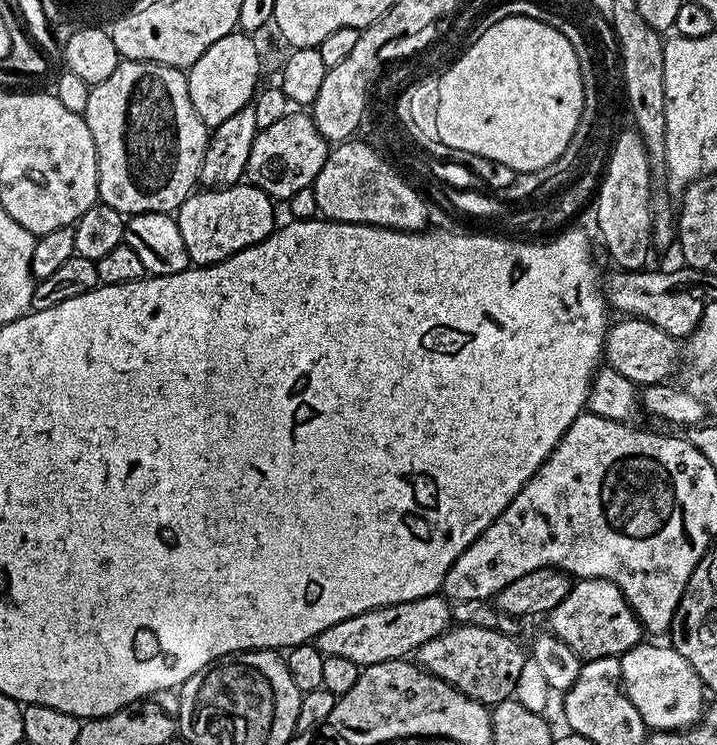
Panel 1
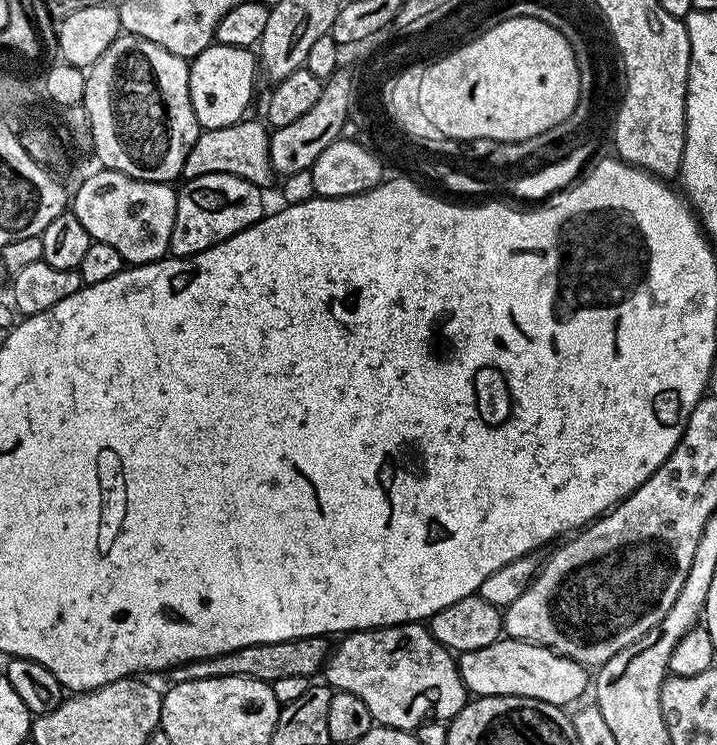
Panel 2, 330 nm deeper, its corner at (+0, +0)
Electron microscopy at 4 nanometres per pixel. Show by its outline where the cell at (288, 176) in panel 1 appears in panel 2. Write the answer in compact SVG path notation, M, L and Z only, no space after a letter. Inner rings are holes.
M245 118L237 124L225 128L205 128L201 131L190 154L186 154L186 166L182 173L184 180L202 178L202 174L225 172L238 178L246 178L246 182L267 186L274 180L272 163L270 162L269 129L263 123Z

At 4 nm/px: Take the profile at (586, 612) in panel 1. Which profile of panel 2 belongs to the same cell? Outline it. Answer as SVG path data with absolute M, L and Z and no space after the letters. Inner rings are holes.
M495 640L490 646L482 646L482 650L459 653L458 663L464 687L473 697L525 696L569 706L575 705L575 700L590 688L590 672L584 665L525 640Z

